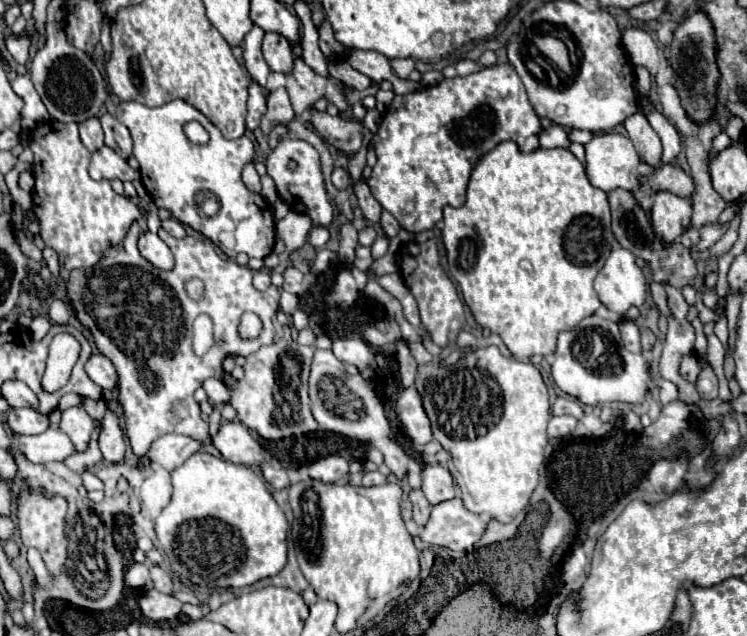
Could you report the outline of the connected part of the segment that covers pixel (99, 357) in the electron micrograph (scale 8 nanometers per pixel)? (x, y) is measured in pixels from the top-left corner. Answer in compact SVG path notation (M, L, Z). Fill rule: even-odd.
M95 354L91 356L91 360L87 362L87 374L89 378L99 384L101 388L113 390L117 386L117 370L111 364L111 360L107 360L103 354Z

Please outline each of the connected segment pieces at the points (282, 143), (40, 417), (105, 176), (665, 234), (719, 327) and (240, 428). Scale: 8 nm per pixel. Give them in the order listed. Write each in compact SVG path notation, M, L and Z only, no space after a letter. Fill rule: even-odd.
M289 138L279 140L277 148L273 152L269 152L269 156L267 156L267 174L275 180L281 200L291 210L311 216L313 226L329 226L331 224L333 206L329 202L327 190L325 190L321 164L319 164L319 154L311 144L307 144L303 140L289 140ZM289 158L295 160L295 164L297 164L293 170L289 170Z
M11 408L5 422L15 434L43 434L49 428L49 416L33 408Z
M109 146L99 148L97 152L93 152L91 158L91 166L89 166L89 174L93 180L137 180L139 172L133 170L125 158L121 158L119 154L115 154Z
M657 192L651 206L651 222L663 242L671 244L691 226L691 202L671 192Z
M724 316L720 317L720 320L715 324L714 333L717 335L719 340L723 343L725 350L729 348L728 346L728 337L729 331L727 327L727 319Z
M241 422L221 424L217 436L213 436L213 446L229 462L243 466L261 466L267 460L267 450L249 434L249 428Z

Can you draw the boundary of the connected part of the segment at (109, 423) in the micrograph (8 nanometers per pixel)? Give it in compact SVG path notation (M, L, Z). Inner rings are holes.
M107 412L101 426L103 426L103 430L99 436L99 446L101 446L103 458L107 462L123 462L125 436L123 436L123 430L119 428L117 416L113 412Z

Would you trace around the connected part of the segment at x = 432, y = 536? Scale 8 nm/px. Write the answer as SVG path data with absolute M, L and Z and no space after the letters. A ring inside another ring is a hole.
M459 498L433 506L431 518L421 532L421 540L449 550L471 548L485 532L487 520L469 512Z

